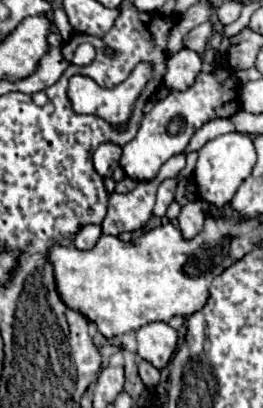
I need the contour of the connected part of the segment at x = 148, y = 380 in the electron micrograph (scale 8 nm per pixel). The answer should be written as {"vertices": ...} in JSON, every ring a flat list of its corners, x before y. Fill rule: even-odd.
{"vertices":[[138,360,138,372,140,372,142,382,144,382,148,388,156,388,156,386,158,386,158,382,160,382,160,372,158,372,152,364,148,364,148,362,144,362,144,360]]}

